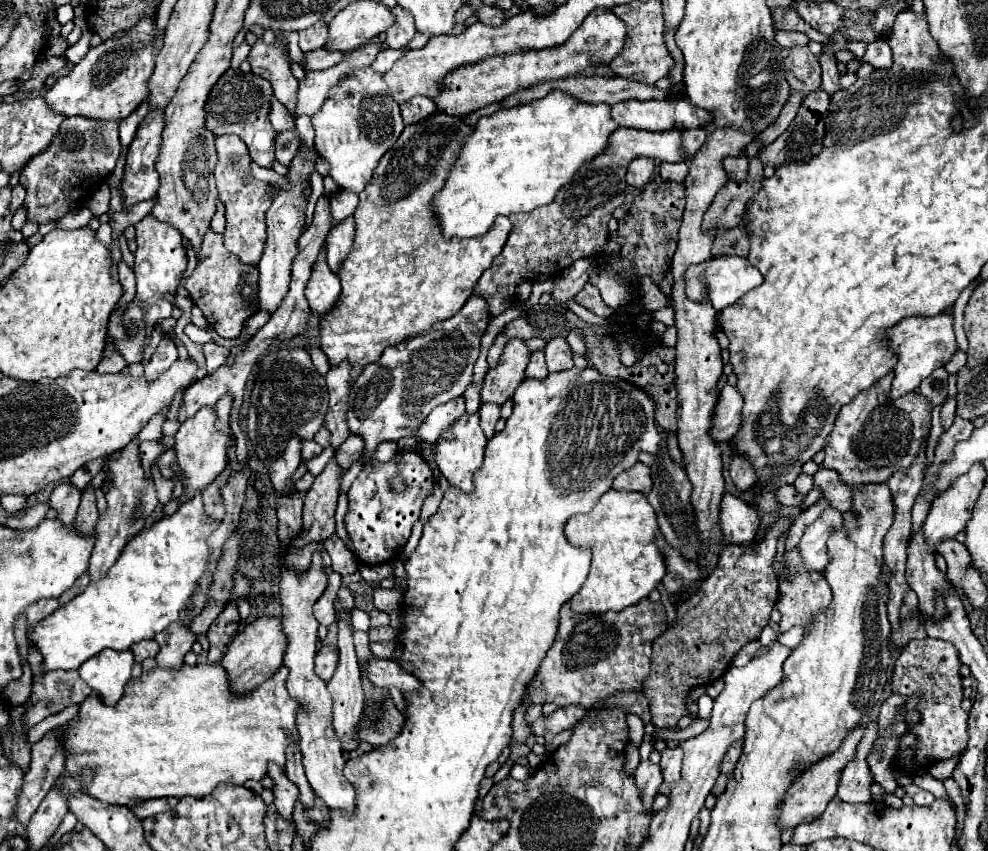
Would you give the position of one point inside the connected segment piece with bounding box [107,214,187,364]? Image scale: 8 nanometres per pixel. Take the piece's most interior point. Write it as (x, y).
(160, 258)

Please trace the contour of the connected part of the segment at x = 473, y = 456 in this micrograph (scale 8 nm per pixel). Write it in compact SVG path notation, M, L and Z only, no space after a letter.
M465 414L461 420L457 420L457 424L453 428L449 428L449 432L445 432L445 436L441 436L441 440L437 442L437 454L435 460L439 464L439 470L443 472L443 476L449 480L451 486L463 490L463 492L473 492L473 474L481 468L483 464L483 452L485 452L485 444L487 438L479 426L479 414Z

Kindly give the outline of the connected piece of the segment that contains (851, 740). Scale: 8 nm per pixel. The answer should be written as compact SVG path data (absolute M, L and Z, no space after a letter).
M855 728L853 732L849 732L849 736L841 742L839 750L825 756L825 760L821 760L821 764L813 764L813 768L809 768L809 772L803 772L795 782L793 782L793 792L789 792L789 796L785 796L785 808L781 812L781 828L791 826L795 828L797 824L815 820L817 816L821 816L821 812L827 808L829 800L837 794L839 788L839 778L843 774L843 768L847 766L847 762L851 762L855 758L857 746L861 742L861 738L865 736L865 728Z

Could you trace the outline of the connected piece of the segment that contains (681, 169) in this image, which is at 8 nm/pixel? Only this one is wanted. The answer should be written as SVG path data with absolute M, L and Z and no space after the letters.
M661 164L661 178L663 180L685 180L689 164Z

